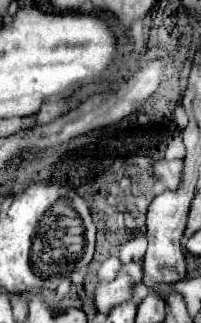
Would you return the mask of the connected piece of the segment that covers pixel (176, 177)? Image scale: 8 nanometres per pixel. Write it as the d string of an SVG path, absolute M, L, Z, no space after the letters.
M159 160L153 166L155 176L163 178L169 190L177 190L183 182L183 160Z

